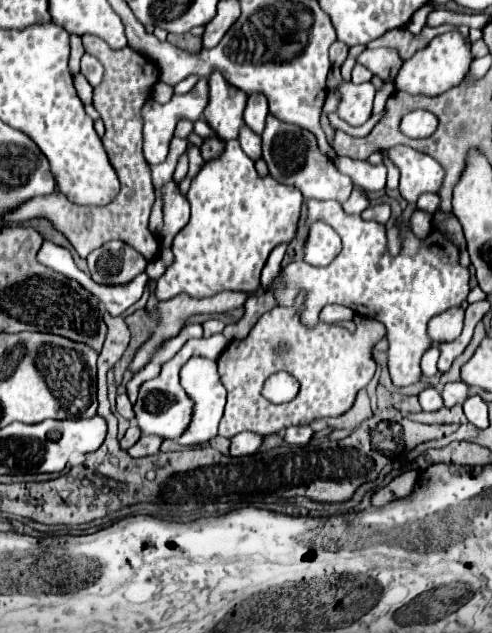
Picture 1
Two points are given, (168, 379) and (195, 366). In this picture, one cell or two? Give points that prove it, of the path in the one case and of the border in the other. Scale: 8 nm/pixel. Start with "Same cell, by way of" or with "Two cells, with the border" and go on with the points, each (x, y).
Two cells, with the border (176, 440), (190, 424), (193, 409), (192, 400), (186, 395), (180, 383), (179, 372), (181, 368), (193, 355), (217, 360)

